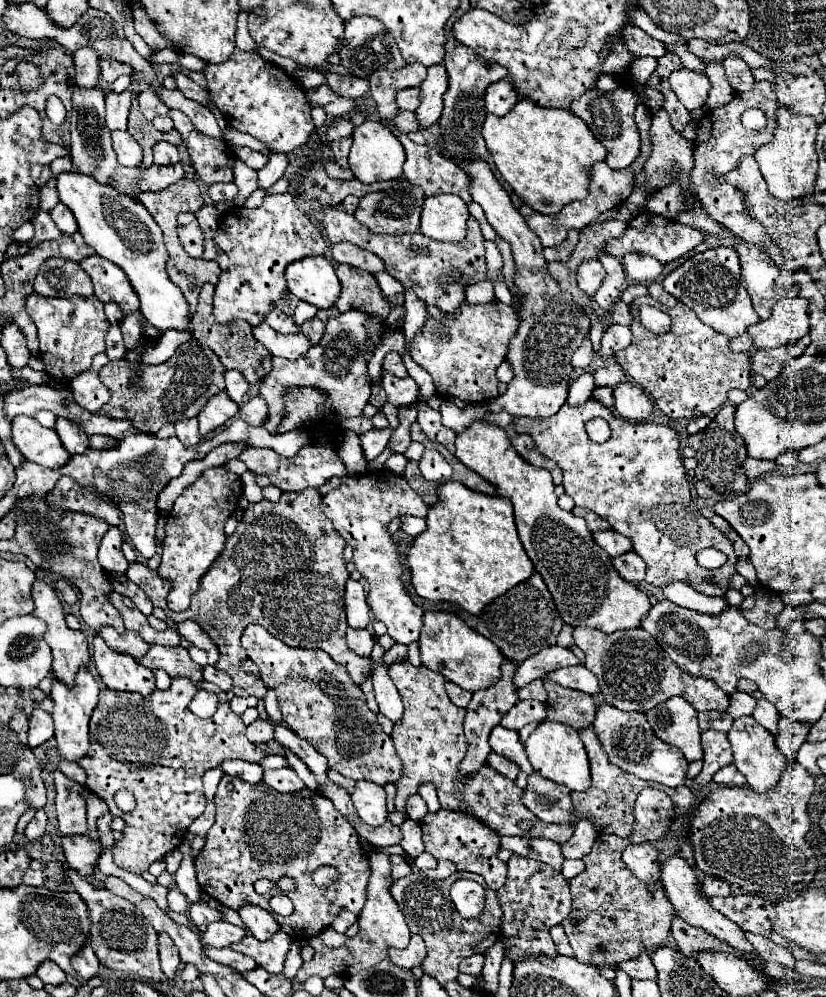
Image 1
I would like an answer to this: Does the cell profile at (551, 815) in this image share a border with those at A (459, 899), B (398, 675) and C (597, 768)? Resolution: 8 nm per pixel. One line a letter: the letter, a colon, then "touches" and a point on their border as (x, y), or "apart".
A: apart
B: touches (537, 816)
C: touches (572, 807)

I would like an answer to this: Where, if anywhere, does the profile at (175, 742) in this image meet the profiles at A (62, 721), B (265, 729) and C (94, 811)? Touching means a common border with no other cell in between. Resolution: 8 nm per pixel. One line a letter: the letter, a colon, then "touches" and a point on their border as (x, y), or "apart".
A: touches (88, 726)
B: touches (249, 740)
C: touches (99, 798)

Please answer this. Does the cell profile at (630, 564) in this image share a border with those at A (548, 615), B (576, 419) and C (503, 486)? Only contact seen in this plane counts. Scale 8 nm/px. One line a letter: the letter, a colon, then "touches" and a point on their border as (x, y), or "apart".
A: apart
B: touches (643, 560)
C: touches (620, 574)

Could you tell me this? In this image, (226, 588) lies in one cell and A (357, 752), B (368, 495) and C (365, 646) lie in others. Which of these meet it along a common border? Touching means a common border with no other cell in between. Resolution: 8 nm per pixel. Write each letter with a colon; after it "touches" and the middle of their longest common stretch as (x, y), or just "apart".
A: touches (298, 647)
B: touches (331, 522)
C: touches (350, 648)

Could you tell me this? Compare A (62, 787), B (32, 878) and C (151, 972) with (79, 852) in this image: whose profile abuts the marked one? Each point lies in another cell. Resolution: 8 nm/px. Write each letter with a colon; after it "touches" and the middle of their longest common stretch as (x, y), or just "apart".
A: touches (76, 835)
B: apart
C: touches (76, 871)

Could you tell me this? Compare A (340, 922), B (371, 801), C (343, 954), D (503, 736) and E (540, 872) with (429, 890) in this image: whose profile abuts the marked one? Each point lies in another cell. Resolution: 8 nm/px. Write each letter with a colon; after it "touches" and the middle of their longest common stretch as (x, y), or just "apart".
A: apart
B: apart
C: touches (399, 907)
D: apart
E: touches (500, 914)

